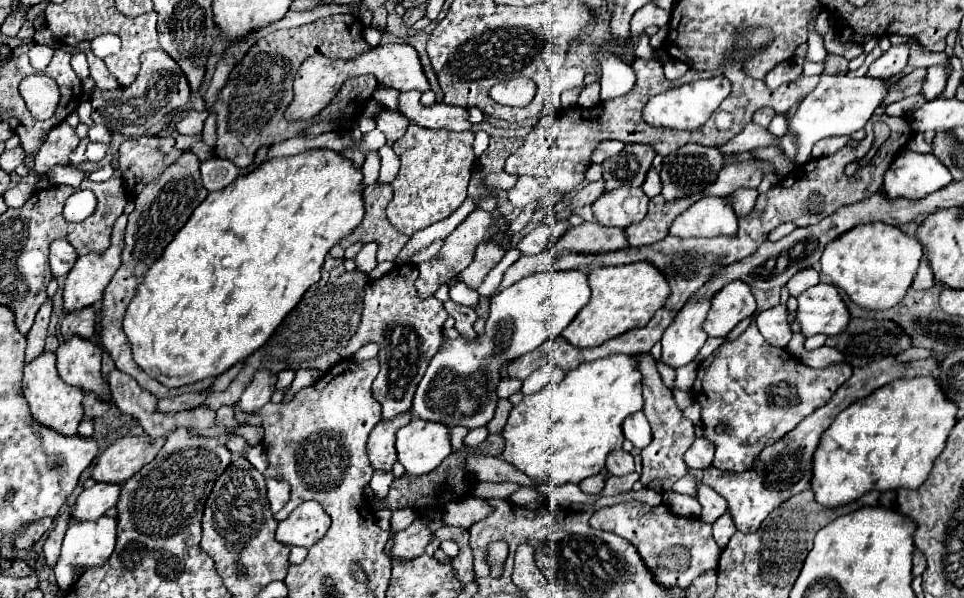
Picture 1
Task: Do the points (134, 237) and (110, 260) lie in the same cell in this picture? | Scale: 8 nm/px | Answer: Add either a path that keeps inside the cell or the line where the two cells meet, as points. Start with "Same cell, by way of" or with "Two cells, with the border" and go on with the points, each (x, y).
Two cells, with the border (101, 302), (107, 286), (111, 283), (115, 272), (117, 272), (122, 262), (124, 235), (128, 224), (128, 216)

